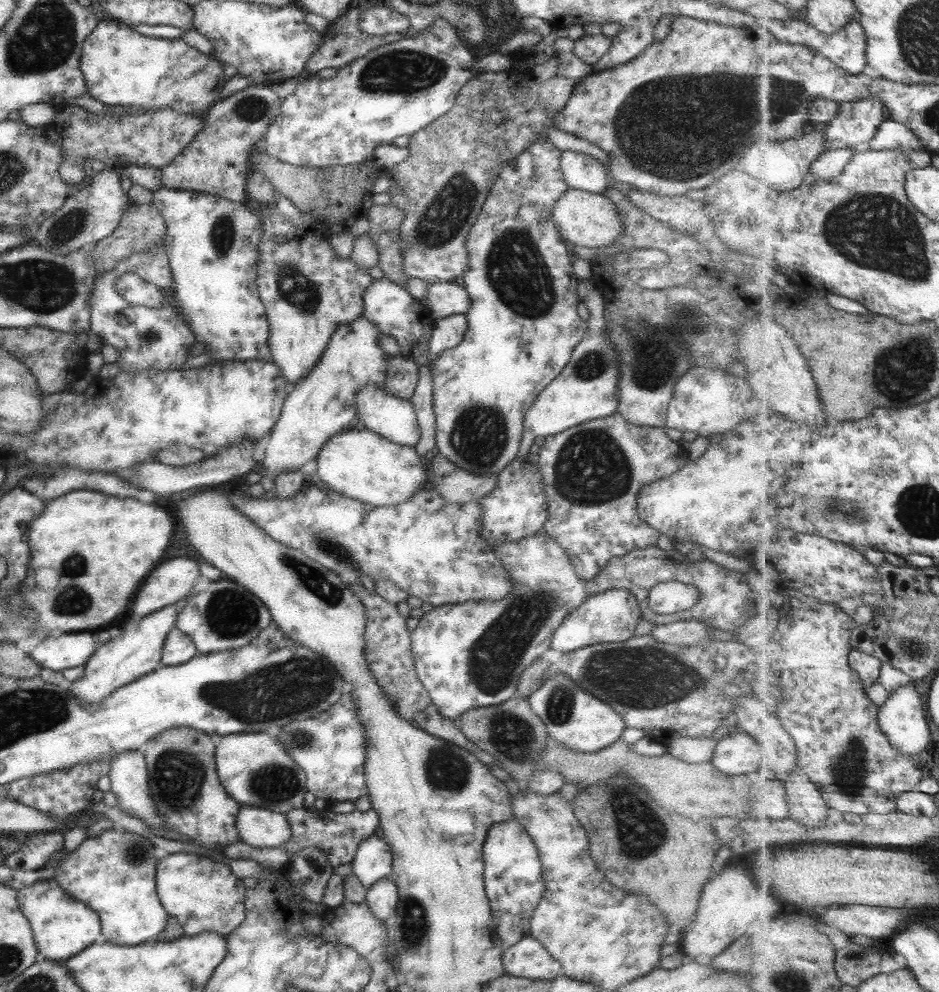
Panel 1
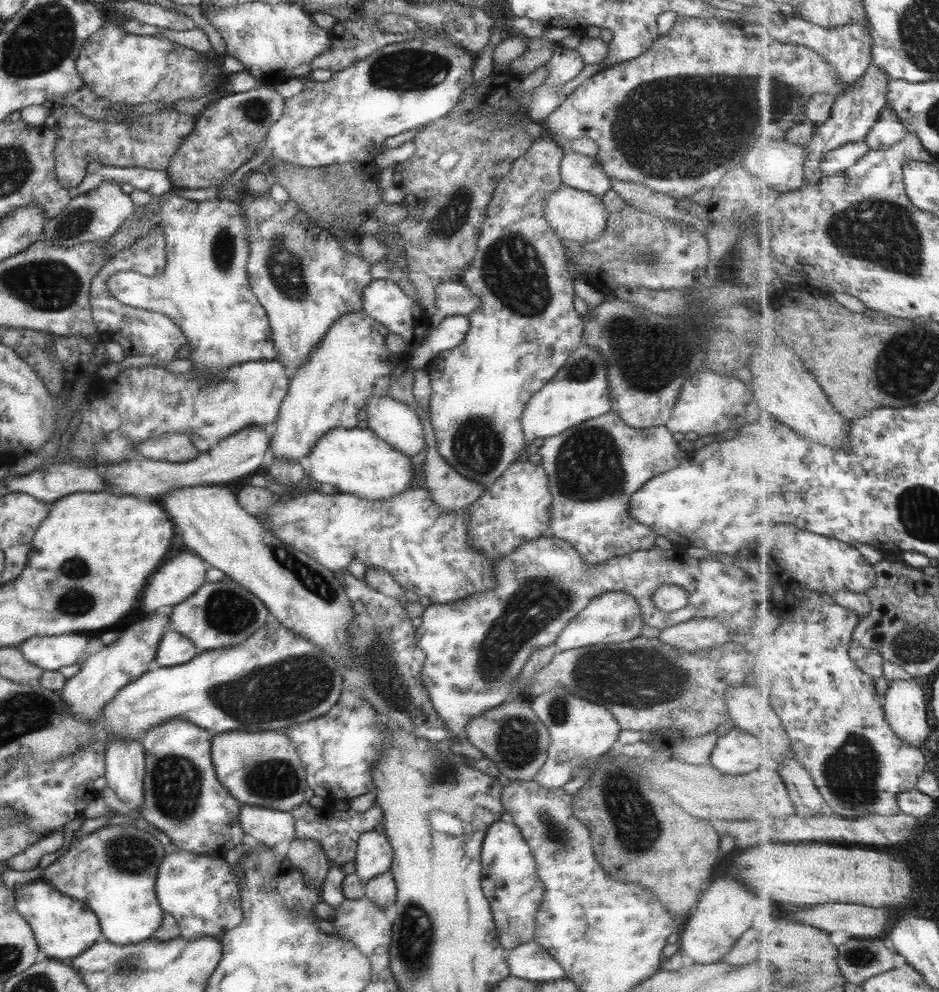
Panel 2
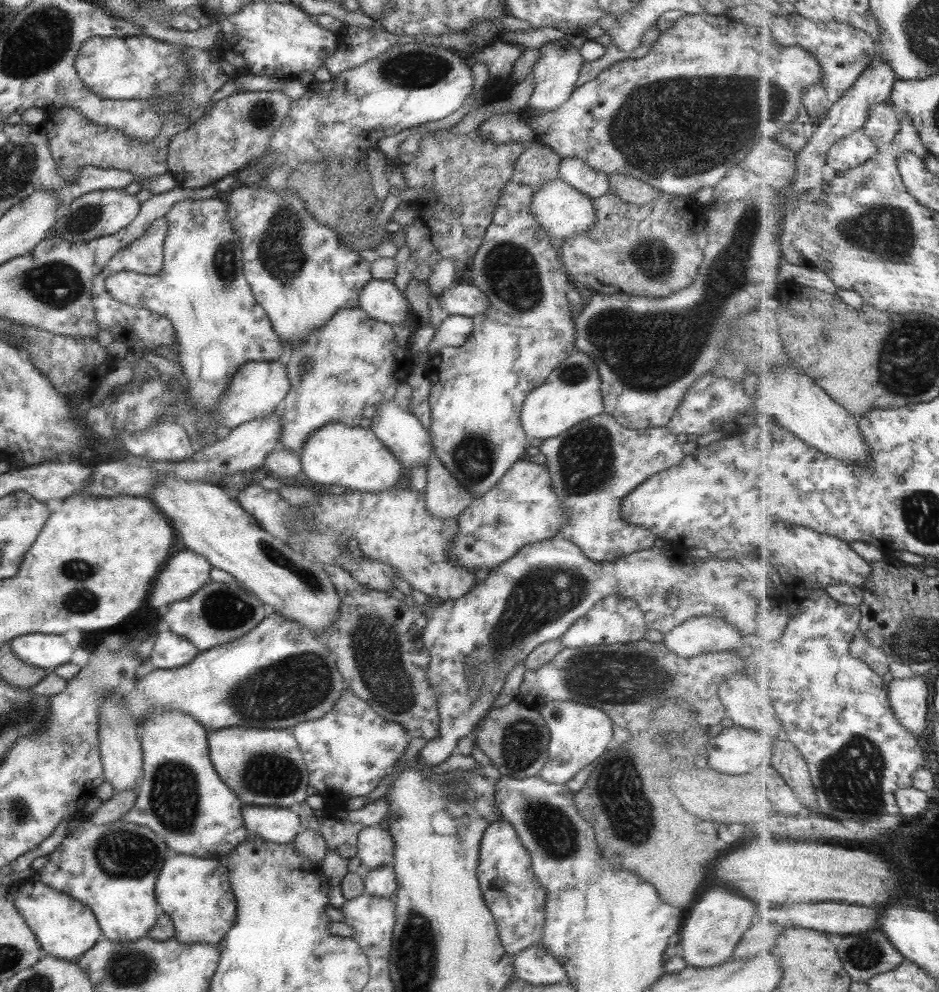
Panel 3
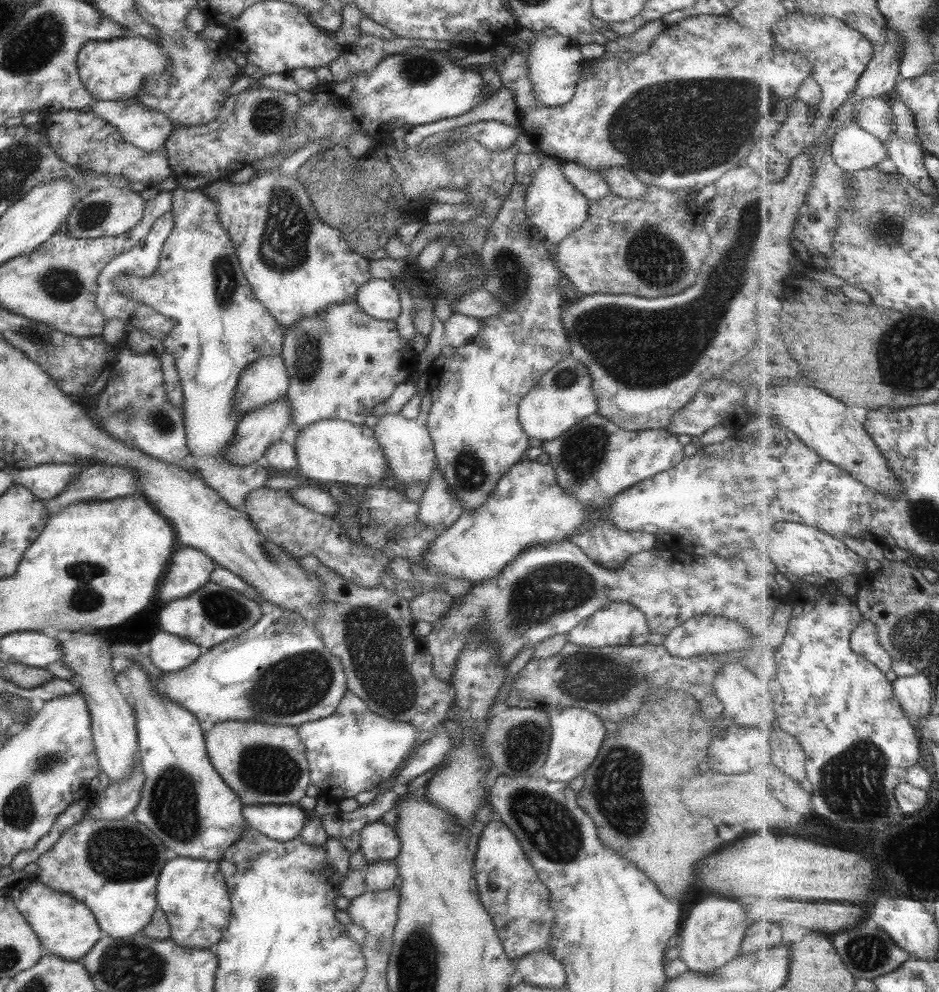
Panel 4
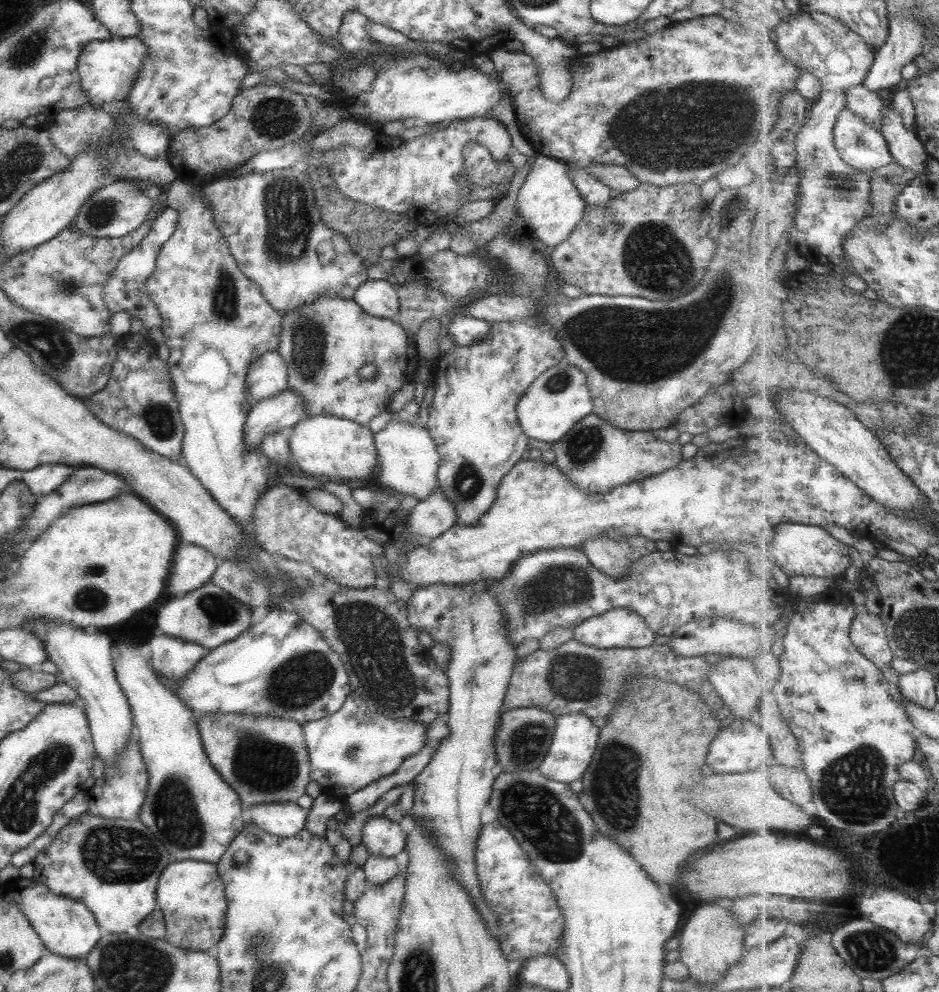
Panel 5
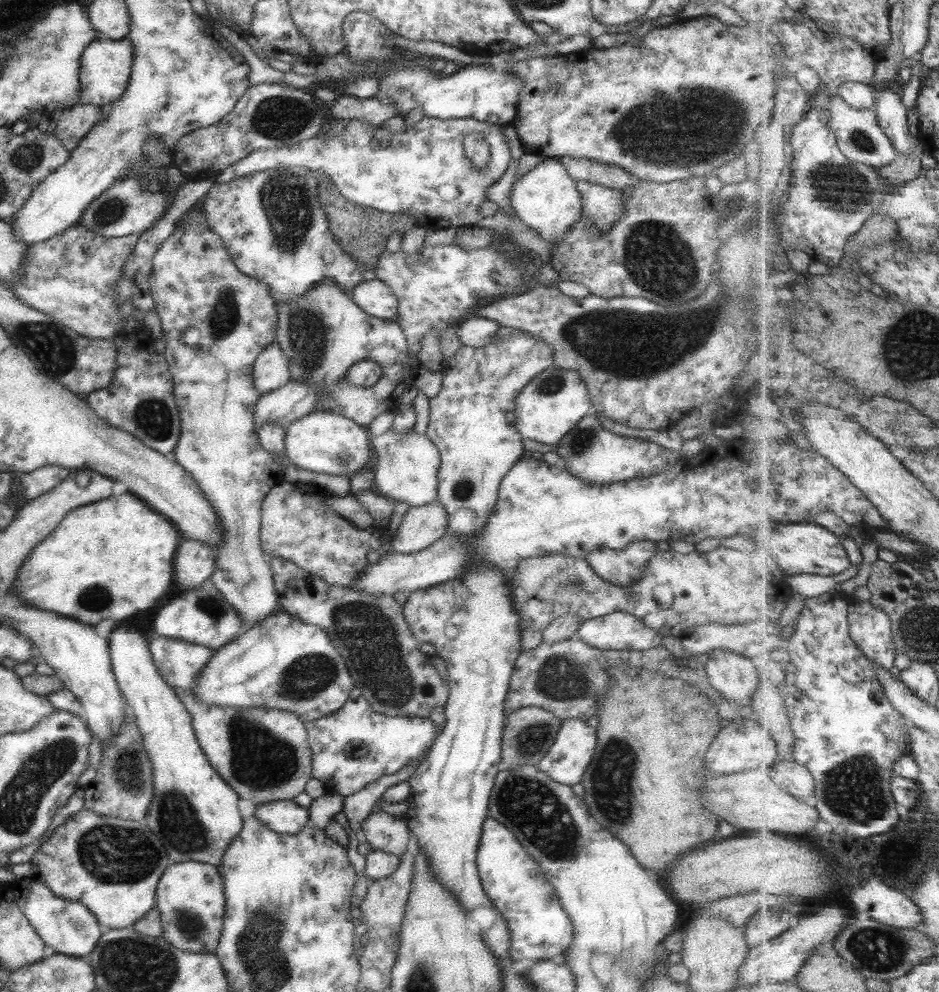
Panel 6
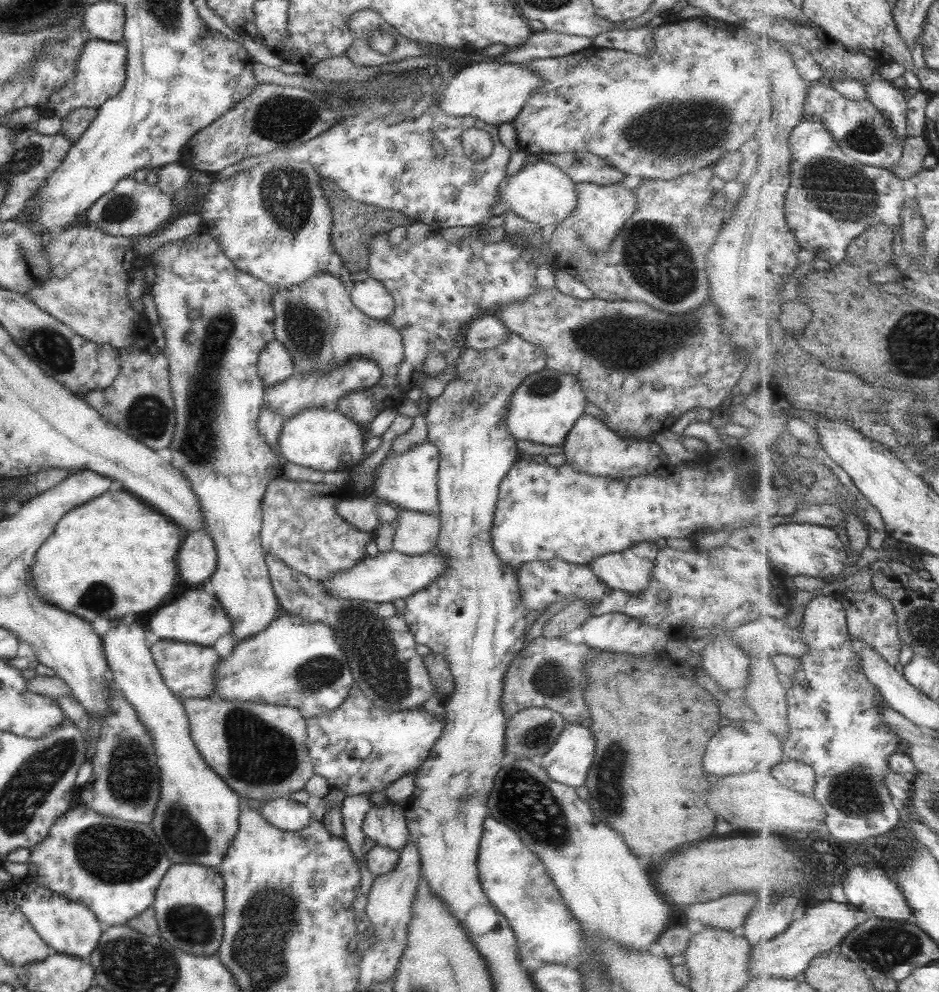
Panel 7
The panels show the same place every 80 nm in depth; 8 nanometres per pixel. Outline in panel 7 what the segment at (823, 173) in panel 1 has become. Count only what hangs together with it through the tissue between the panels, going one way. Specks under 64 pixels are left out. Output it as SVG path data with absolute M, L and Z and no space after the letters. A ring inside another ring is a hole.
M823 79L809 83L806 100L806 114L821 121L836 137L841 148L861 164L873 165L879 168L893 168L901 156L905 138L898 136L895 128L888 122L888 117L873 104L869 98L865 100L849 100L841 95L831 84Z

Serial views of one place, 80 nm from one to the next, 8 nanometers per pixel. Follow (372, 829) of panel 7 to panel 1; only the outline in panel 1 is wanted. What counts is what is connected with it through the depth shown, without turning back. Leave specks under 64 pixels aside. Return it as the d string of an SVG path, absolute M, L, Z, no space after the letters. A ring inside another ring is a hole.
M373 835L366 837L357 845L350 863L350 874L365 888L369 888L374 882L385 879L391 872L392 856L389 845Z

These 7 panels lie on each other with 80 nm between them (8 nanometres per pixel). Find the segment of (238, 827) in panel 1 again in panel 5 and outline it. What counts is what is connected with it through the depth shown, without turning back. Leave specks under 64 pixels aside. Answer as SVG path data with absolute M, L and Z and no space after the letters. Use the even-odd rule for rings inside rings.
M295 802L251 805L249 816L257 829L279 838L299 836L306 821L306 813Z

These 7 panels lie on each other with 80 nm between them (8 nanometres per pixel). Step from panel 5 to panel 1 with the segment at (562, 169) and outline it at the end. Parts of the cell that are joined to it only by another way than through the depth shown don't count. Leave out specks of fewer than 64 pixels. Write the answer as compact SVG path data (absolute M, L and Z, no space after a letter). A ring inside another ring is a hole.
M568 188L561 193L550 215L561 238L575 246L583 246L583 248L601 248L601 246L614 244L624 230L622 220L613 203L610 203L603 195L574 188Z

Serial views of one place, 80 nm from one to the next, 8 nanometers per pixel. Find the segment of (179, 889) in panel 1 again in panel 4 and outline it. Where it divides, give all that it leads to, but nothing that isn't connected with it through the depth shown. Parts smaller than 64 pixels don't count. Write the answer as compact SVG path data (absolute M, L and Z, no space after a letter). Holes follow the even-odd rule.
M189 857L167 858L157 875L154 896L156 908L166 916L170 928L167 940L186 949L208 949L220 941L229 922L230 904L218 863Z

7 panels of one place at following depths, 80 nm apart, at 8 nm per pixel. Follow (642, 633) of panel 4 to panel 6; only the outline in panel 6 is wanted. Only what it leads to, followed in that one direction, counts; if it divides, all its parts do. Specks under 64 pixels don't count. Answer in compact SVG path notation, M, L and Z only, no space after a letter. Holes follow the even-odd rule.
M610 612L605 616L583 620L577 638L591 648L611 651L642 651L660 645L662 635L647 628L628 612Z

